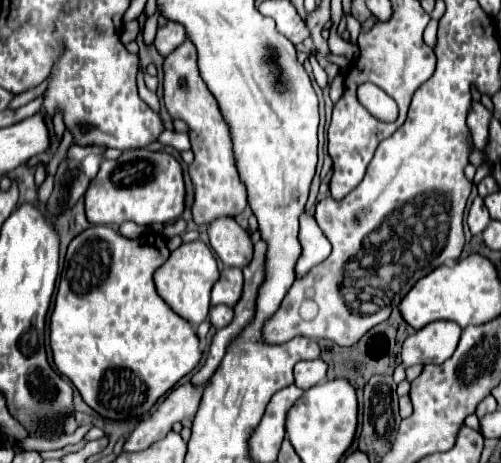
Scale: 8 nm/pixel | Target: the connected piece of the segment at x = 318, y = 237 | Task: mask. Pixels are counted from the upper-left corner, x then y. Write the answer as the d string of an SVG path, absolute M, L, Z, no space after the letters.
M300 218L300 236L298 238L300 238L302 254L294 268L296 278L306 276L310 272L310 268L324 262L326 256L330 256L330 244L328 244L326 236L322 234L322 230L318 228L314 218Z

